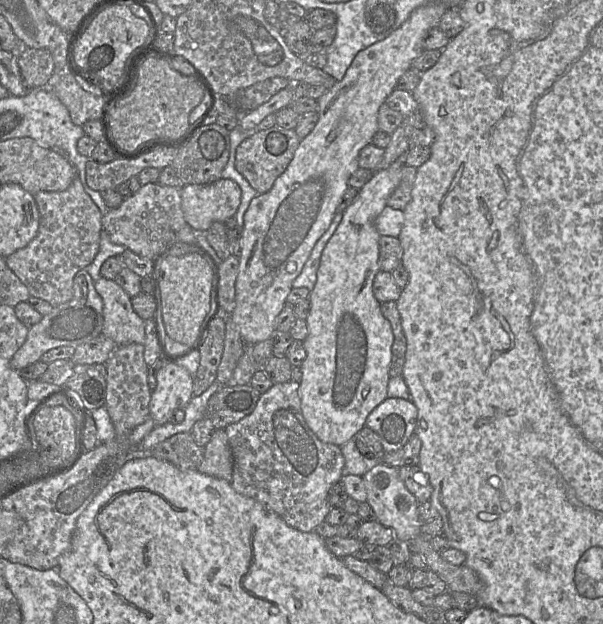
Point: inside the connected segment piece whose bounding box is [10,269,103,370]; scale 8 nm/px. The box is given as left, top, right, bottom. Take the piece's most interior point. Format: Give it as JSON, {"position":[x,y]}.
{"position":[80,320]}

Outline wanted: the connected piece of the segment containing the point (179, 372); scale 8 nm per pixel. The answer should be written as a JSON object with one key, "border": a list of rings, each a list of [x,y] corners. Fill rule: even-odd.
{"border":[[[164,363],[157,372],[157,386],[151,394],[149,404],[150,417],[155,425],[163,425],[170,422],[174,412],[178,409],[185,410],[185,407],[194,397],[194,377],[177,363]]]}

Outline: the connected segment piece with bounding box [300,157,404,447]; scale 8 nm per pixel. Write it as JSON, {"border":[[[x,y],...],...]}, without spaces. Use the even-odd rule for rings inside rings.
{"border":[[[403,157],[393,162],[388,168],[373,171],[371,179],[359,190],[355,201],[347,207],[343,212],[342,220],[336,231],[326,244],[320,259],[320,265],[317,271],[317,280],[314,288],[310,291],[310,310],[306,318],[308,327],[308,334],[302,345],[306,351],[306,357],[300,367],[302,378],[300,381],[300,401],[302,415],[314,434],[323,442],[334,444],[339,447],[344,445],[347,441],[358,435],[360,430],[365,426],[365,421],[368,415],[386,398],[389,376],[389,366],[391,363],[391,349],[393,345],[394,335],[390,322],[383,316],[380,305],[373,293],[373,282],[379,270],[379,238],[375,221],[383,209],[387,206],[387,201],[390,195],[398,186],[401,179],[401,172],[403,168]]]}

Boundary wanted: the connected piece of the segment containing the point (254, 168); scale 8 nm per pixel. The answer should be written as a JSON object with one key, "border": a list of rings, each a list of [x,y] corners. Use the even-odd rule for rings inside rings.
{"border":[[[277,125],[256,131],[243,140],[237,148],[236,169],[258,194],[266,193],[288,167],[301,140],[294,129],[285,129]]]}

